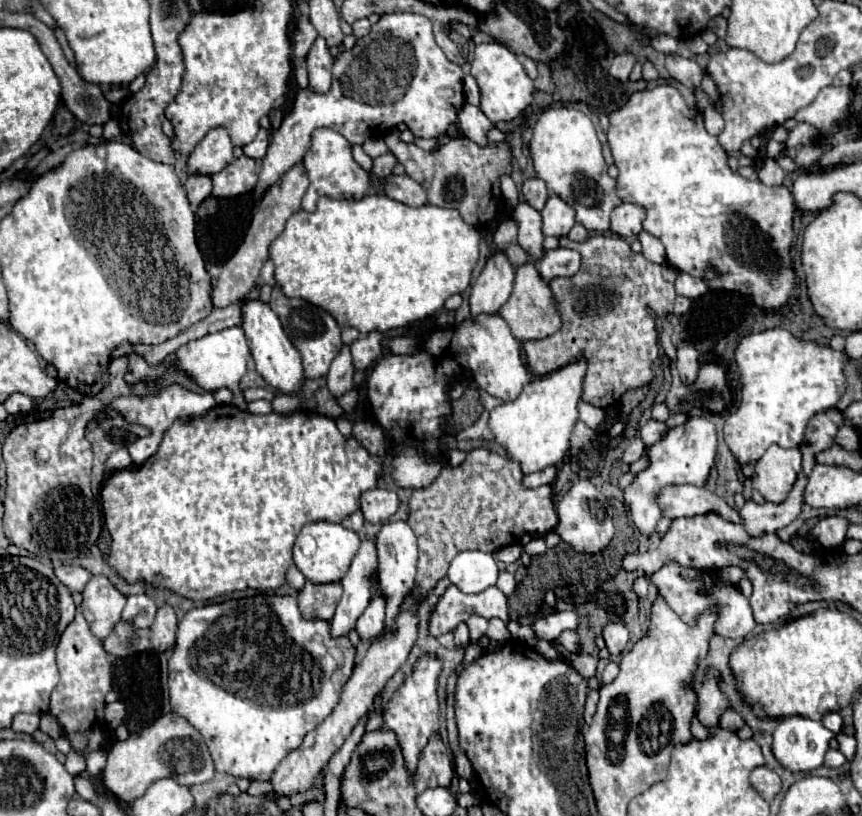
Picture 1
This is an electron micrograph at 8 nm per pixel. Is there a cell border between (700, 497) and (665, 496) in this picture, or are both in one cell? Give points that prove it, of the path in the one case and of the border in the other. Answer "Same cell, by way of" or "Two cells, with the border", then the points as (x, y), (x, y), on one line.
Same cell, by way of (696, 503)

